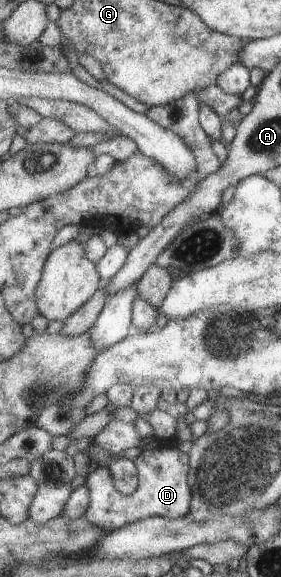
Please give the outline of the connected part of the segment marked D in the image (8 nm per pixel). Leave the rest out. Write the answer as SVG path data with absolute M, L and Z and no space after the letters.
M177 442L157 444L154 450L142 450L133 460L139 480L133 493L123 495L114 487L109 468L101 466L92 471L86 479L88 487L89 505L84 513L84 518L104 530L114 530L147 518L178 518L190 510L191 487L189 484L189 455L177 448Z

